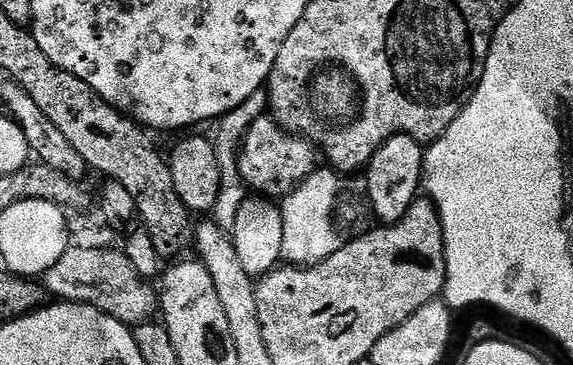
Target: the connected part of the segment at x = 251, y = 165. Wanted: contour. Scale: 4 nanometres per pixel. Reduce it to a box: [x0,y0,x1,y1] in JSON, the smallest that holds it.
[238,117,319,197]

